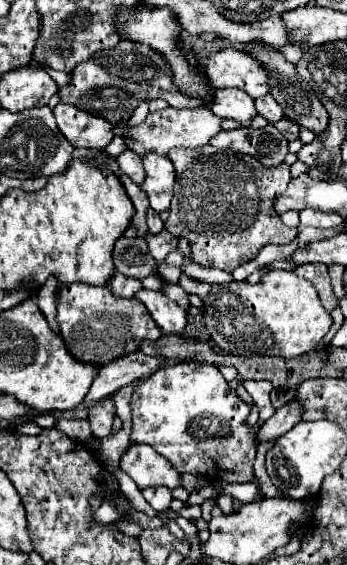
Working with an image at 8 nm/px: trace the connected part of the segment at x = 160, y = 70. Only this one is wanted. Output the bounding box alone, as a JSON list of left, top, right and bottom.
[58,40,204,124]

